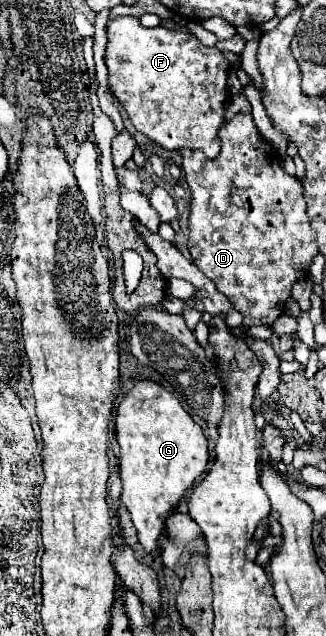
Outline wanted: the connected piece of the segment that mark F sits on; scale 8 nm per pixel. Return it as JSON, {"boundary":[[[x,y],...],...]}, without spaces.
{"boundary":[[[116,16],[106,22],[106,68],[108,86],[116,100],[126,110],[130,122],[146,138],[162,146],[164,150],[202,150],[204,156],[216,158],[220,154],[218,130],[224,124],[224,102],[226,102],[226,80],[230,62],[216,46],[204,46],[196,36],[186,30],[170,30],[166,26],[144,28],[134,16]]]}

